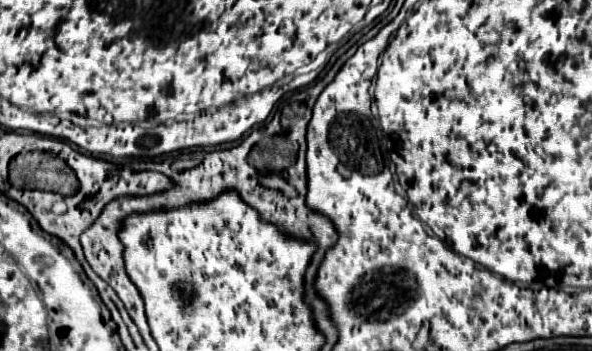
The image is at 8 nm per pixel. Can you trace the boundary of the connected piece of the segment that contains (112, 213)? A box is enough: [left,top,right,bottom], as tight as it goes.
[86,200,144,312]

